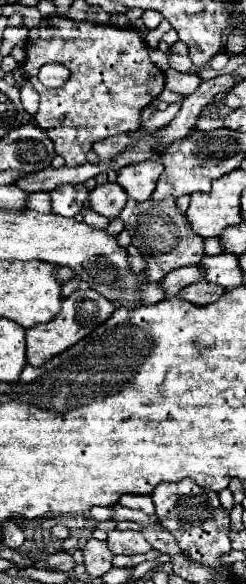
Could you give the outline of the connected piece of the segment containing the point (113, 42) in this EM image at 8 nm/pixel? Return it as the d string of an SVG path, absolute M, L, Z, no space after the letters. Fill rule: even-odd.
M52 16L44 18L38 28L30 28L24 50L24 74L40 94L36 122L46 130L56 154L64 156L68 168L86 162L84 156L92 142L138 130L140 110L164 90L164 72L150 60L142 34L134 28L96 26ZM46 62L56 62L70 70L70 80L62 88L52 90L38 82L38 70Z

